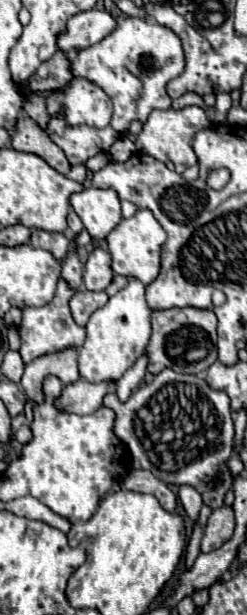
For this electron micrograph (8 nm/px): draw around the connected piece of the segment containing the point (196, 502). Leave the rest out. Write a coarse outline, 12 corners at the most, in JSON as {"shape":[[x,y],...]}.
{"shape":[[182,485],[178,497],[188,517],[198,519],[202,497],[194,487]]}

